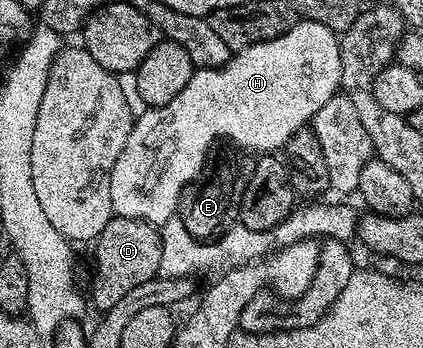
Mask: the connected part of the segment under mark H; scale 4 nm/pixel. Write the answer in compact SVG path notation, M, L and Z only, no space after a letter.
M299 19L284 34L280 34L271 40L262 40L259 44L249 44L247 48L237 49L230 59L221 68L195 68L192 78L188 78L188 84L172 102L168 102L159 108L146 108L143 116L139 115L132 126L132 134L128 134L128 142L124 142L124 150L120 150L120 158L116 158L116 166L112 166L110 171L110 193L112 194L112 206L114 216L124 218L136 218L146 220L148 223L161 226L167 224L169 220L175 219L178 203L182 197L182 192L192 181L200 175L202 168L206 164L206 155L210 152L210 147L217 140L231 140L231 145L237 146L242 150L249 150L254 154L274 154L279 150L285 149L288 138L296 134L302 128L307 127L313 121L314 116L328 102L328 98L339 95L340 92L340 36L333 32L328 26L320 26L320 22Z

